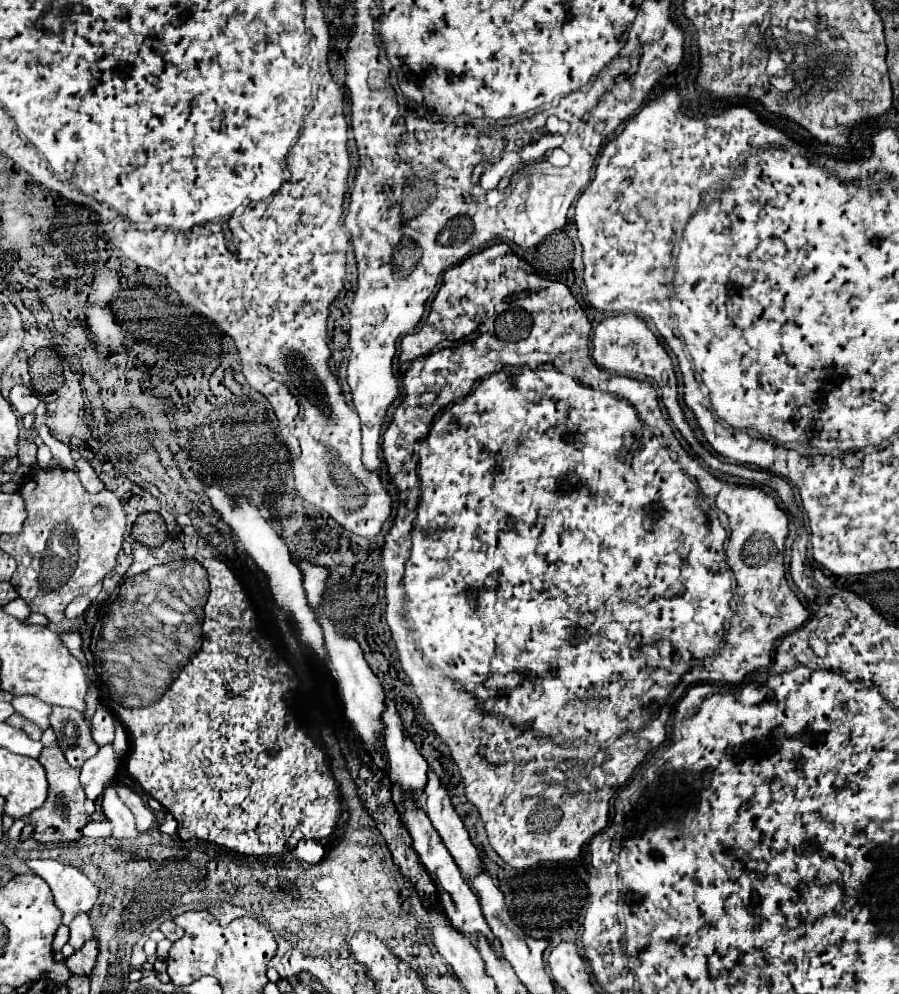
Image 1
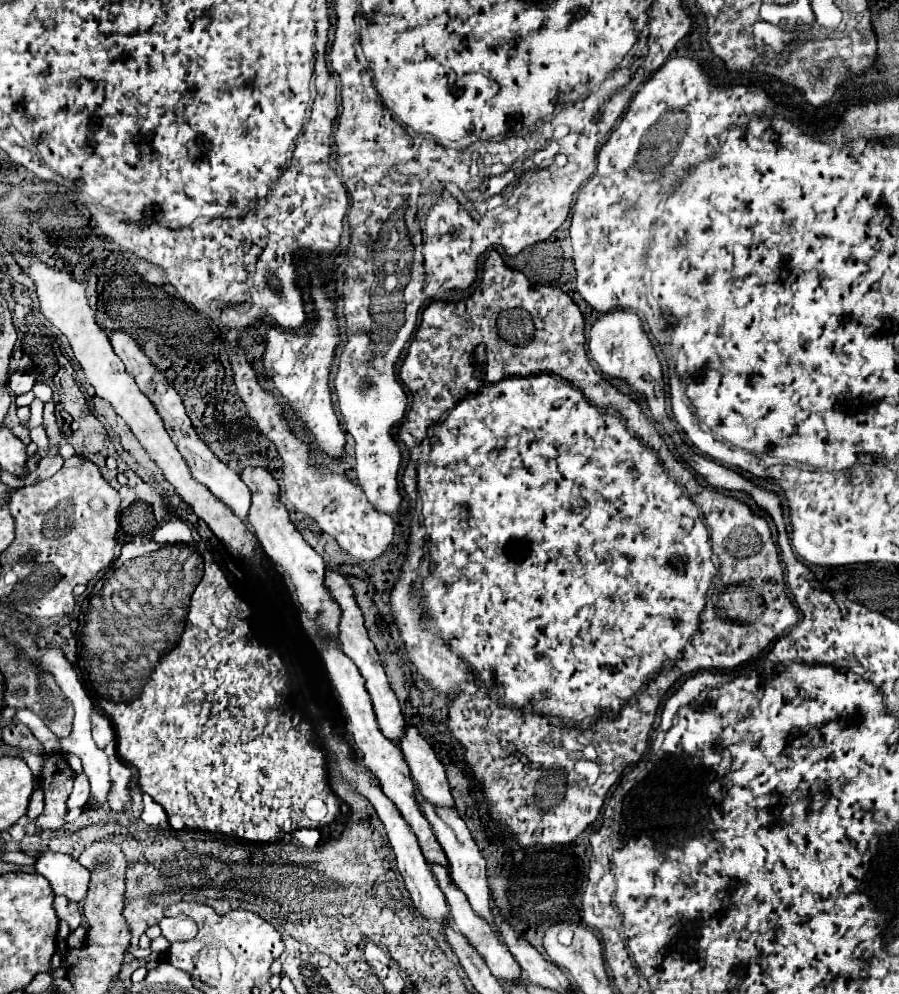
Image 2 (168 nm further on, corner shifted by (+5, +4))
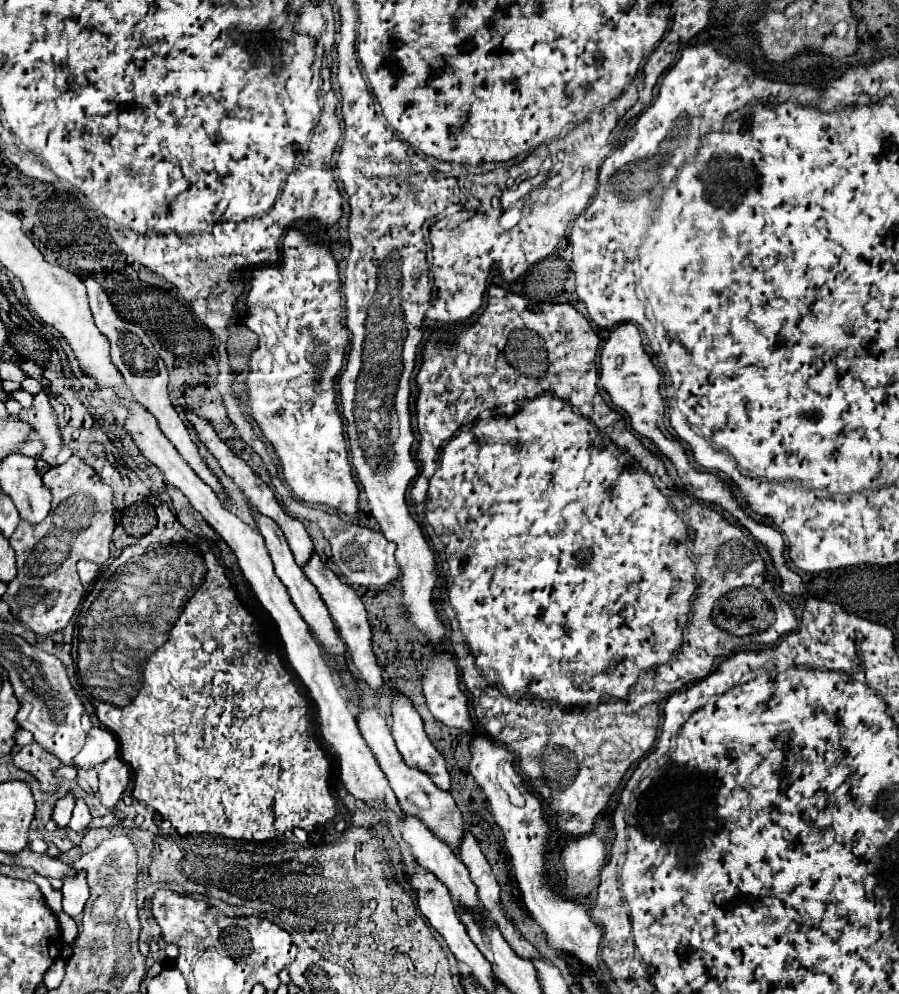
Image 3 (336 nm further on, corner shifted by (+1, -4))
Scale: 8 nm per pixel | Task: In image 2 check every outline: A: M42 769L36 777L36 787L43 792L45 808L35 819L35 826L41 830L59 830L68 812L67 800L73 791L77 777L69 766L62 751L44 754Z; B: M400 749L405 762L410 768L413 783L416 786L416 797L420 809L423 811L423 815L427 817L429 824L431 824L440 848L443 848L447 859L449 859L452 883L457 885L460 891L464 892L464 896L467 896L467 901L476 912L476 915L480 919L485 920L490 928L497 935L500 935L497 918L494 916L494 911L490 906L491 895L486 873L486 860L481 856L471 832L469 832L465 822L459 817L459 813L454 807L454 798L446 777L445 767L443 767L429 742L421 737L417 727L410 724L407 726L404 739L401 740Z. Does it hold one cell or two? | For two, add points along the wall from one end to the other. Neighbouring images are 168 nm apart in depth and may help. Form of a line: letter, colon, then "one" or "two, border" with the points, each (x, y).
A: one
B: two, border (416, 791), (432, 806), (453, 807)

